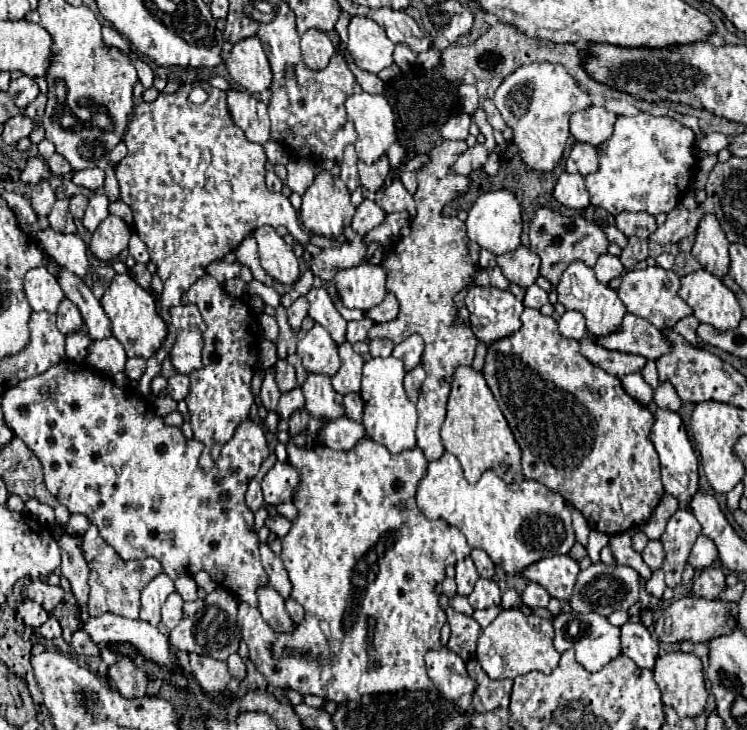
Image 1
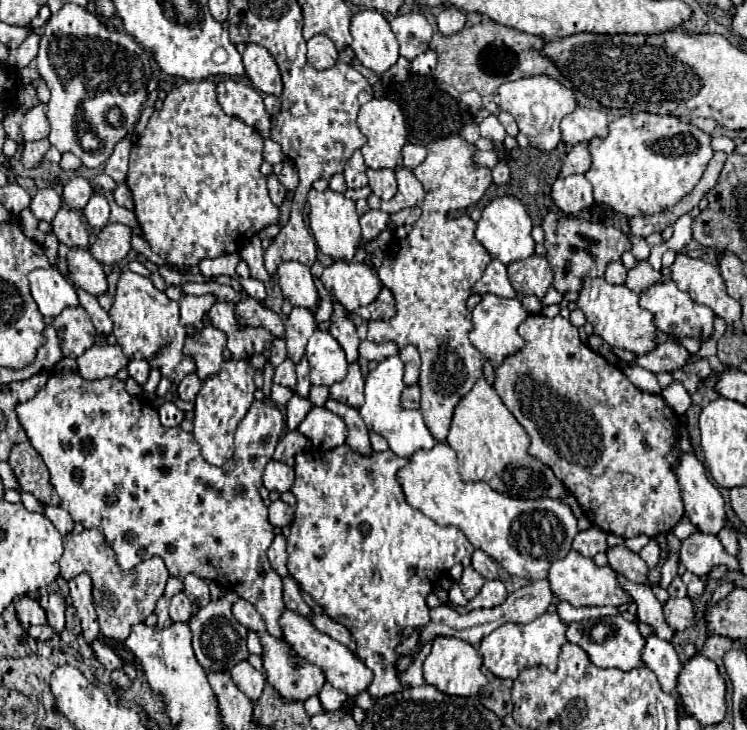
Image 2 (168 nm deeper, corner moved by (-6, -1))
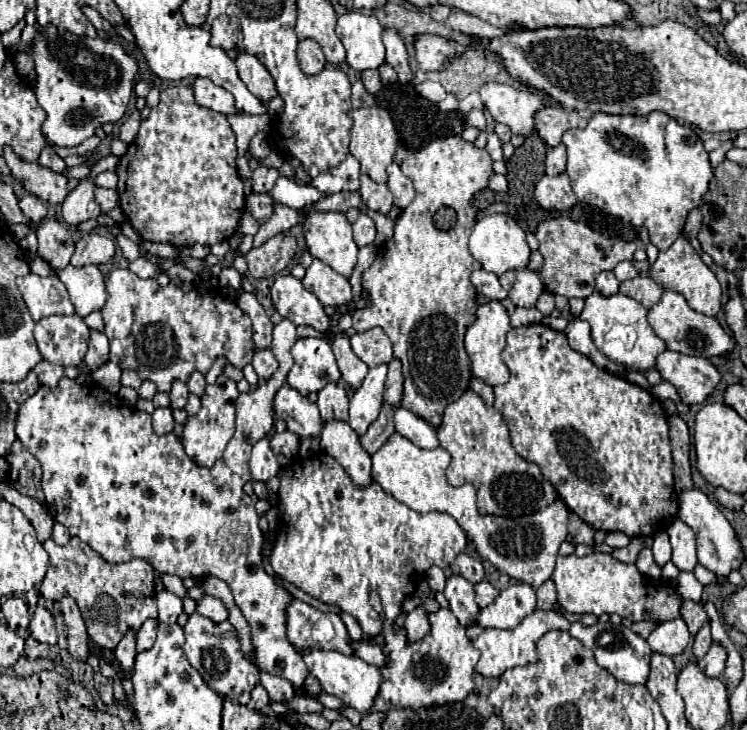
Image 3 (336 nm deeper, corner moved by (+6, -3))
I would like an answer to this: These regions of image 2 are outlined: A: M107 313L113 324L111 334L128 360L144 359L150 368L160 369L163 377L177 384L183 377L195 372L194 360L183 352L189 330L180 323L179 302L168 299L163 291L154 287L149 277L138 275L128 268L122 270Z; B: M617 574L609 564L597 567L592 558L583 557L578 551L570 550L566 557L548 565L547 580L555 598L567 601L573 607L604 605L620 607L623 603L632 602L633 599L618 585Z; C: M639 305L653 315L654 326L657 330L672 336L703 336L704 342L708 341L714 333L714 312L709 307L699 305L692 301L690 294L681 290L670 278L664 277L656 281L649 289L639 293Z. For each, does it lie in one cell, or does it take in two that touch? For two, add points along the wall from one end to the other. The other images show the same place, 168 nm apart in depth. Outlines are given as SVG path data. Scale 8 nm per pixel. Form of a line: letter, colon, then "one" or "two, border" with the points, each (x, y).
A: one
B: one
C: one

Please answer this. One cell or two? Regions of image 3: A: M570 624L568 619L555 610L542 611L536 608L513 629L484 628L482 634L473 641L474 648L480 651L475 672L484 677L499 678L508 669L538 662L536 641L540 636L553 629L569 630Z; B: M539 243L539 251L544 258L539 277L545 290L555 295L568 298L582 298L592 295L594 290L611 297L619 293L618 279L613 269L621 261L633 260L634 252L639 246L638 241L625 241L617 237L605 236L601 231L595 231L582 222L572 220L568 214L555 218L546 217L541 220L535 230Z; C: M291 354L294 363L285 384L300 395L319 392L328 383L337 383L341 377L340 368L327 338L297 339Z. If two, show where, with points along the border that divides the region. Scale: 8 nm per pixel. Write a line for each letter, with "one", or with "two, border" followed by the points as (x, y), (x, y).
A: one
B: two, border (612, 271), (602, 270), (596, 276), (594, 280), (595, 289)
C: one

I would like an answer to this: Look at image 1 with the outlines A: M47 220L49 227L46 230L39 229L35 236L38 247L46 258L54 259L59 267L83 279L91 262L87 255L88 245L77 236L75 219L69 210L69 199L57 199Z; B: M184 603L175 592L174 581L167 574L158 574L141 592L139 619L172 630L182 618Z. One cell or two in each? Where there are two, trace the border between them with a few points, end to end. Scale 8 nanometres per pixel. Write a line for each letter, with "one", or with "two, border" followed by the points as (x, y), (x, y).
A: two, border (49, 227), (55, 231), (76, 233)
B: two, border (174, 591), (161, 603), (161, 623)

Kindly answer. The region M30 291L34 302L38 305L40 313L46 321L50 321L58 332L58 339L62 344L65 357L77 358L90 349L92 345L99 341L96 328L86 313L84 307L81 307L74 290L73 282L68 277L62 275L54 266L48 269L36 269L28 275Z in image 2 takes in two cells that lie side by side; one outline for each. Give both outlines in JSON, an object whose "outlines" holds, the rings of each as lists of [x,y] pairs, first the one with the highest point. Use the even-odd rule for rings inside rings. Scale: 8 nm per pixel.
{"outlines":[[[[54,266],[31,271],[28,280],[34,302],[46,321],[54,320],[68,307],[79,305],[73,282]]],[[[68,307],[50,321],[58,332],[65,357],[77,358],[99,341],[96,328],[84,307]]]]}

